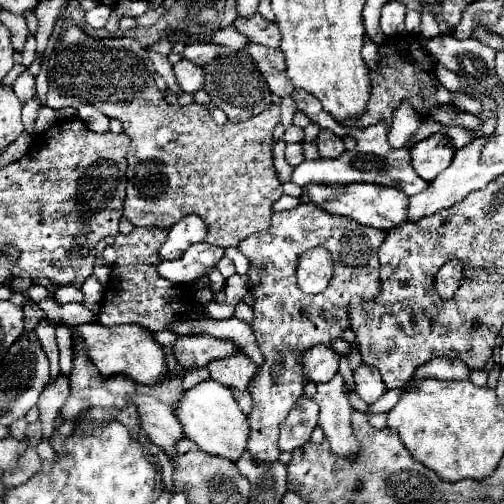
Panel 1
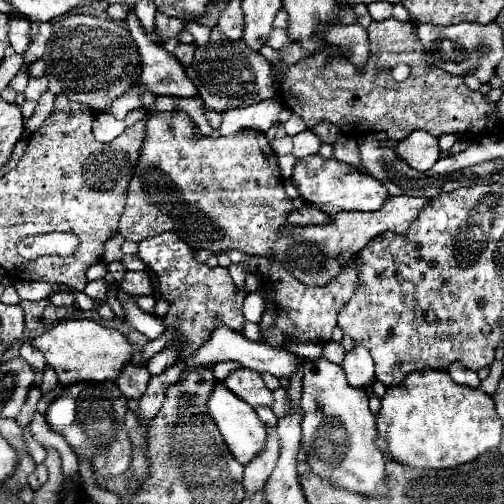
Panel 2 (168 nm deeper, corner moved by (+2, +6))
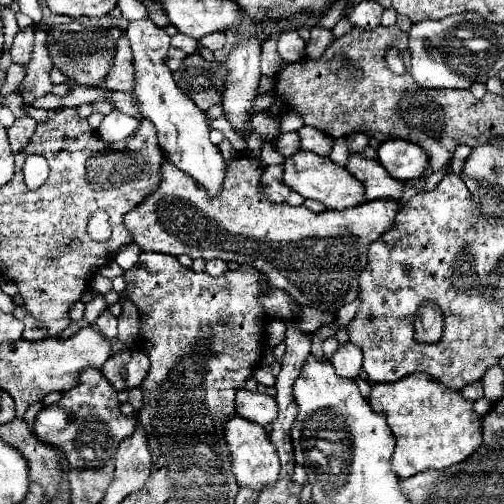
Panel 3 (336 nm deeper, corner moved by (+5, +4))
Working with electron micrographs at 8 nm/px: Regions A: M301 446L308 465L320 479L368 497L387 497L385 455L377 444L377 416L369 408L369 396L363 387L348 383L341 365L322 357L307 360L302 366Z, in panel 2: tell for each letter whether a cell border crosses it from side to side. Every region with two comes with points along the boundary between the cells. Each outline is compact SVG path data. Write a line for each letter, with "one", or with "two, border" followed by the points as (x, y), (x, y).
A: one

